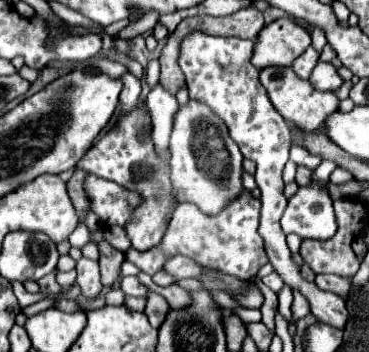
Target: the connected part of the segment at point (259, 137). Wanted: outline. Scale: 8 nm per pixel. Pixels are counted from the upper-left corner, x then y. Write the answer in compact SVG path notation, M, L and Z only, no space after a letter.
M202 31L188 33L180 43L180 57L178 65L186 77L188 93L192 101L204 101L210 105L218 117L226 123L230 137L240 147L244 159L252 159L256 163L256 183L262 191L262 217L260 217L260 235L266 241L266 253L274 271L284 279L286 285L298 287L310 303L310 311L314 317L328 325L346 325L346 301L330 291L320 291L314 283L308 283L300 277L300 269L292 263L292 253L286 245L286 235L280 229L282 213L286 211L286 197L284 197L284 181L282 169L288 161L288 153L292 147L290 141L290 127L276 113L272 107L266 89L258 79L258 69L250 63L250 55L254 49L254 41L238 39L238 37L214 37Z

